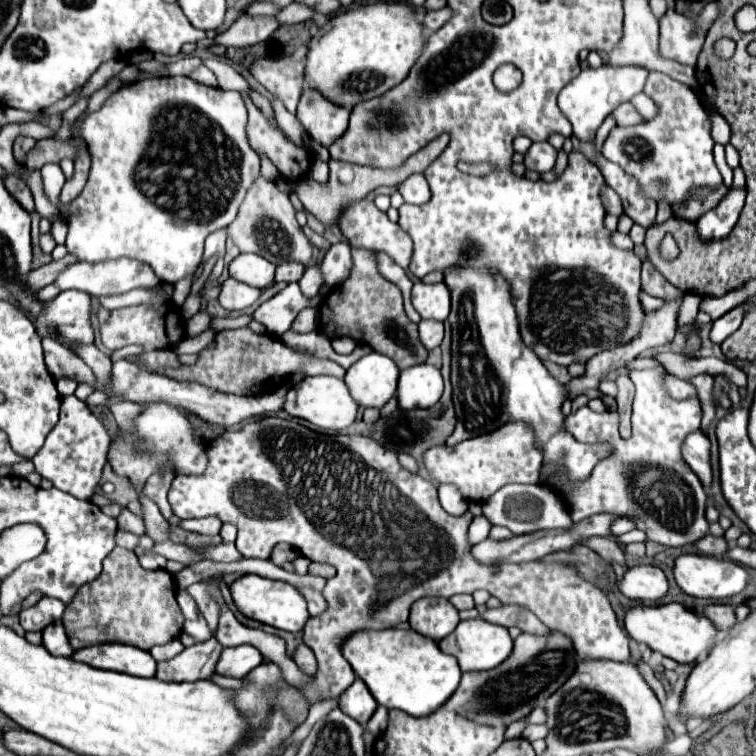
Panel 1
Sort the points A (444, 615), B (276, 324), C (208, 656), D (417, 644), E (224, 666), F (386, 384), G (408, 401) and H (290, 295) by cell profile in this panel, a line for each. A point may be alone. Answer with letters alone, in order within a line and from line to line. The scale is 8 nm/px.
A
B H
C
D
E
F
G

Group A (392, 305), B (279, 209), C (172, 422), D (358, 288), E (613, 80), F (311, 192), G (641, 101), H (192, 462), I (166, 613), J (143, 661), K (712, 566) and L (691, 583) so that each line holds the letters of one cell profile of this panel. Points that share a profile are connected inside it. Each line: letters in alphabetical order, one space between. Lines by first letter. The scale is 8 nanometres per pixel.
A D
B
C H
E
F
G
I
J
K L

